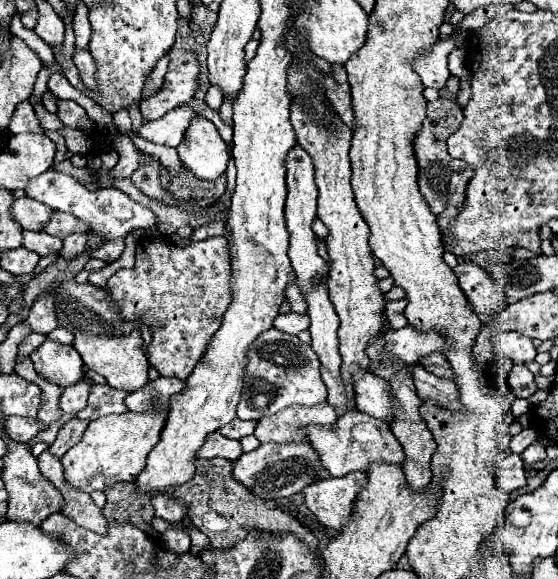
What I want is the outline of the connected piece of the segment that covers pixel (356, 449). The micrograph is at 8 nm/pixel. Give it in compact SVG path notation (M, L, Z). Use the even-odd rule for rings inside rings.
M360 410L344 412L342 416L338 416L338 420L334 424L328 424L328 426L310 424L300 430L308 438L308 442L316 448L324 468L332 476L346 476L348 472L354 472L354 470L364 472L364 470L368 470L368 464L372 464L372 462L390 462L390 464L404 462L402 444L392 434L388 422L378 420L378 418L364 414Z

